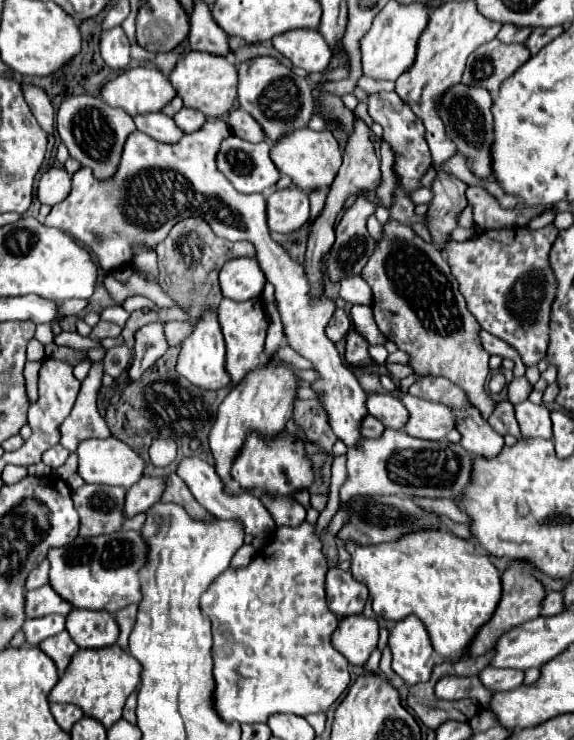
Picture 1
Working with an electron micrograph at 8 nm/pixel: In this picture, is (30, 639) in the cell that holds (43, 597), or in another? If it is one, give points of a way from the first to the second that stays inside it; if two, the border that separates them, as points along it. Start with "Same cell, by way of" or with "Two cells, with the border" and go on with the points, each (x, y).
Two cells, with the border (26, 619), (34, 619), (52, 614), (66, 616)

